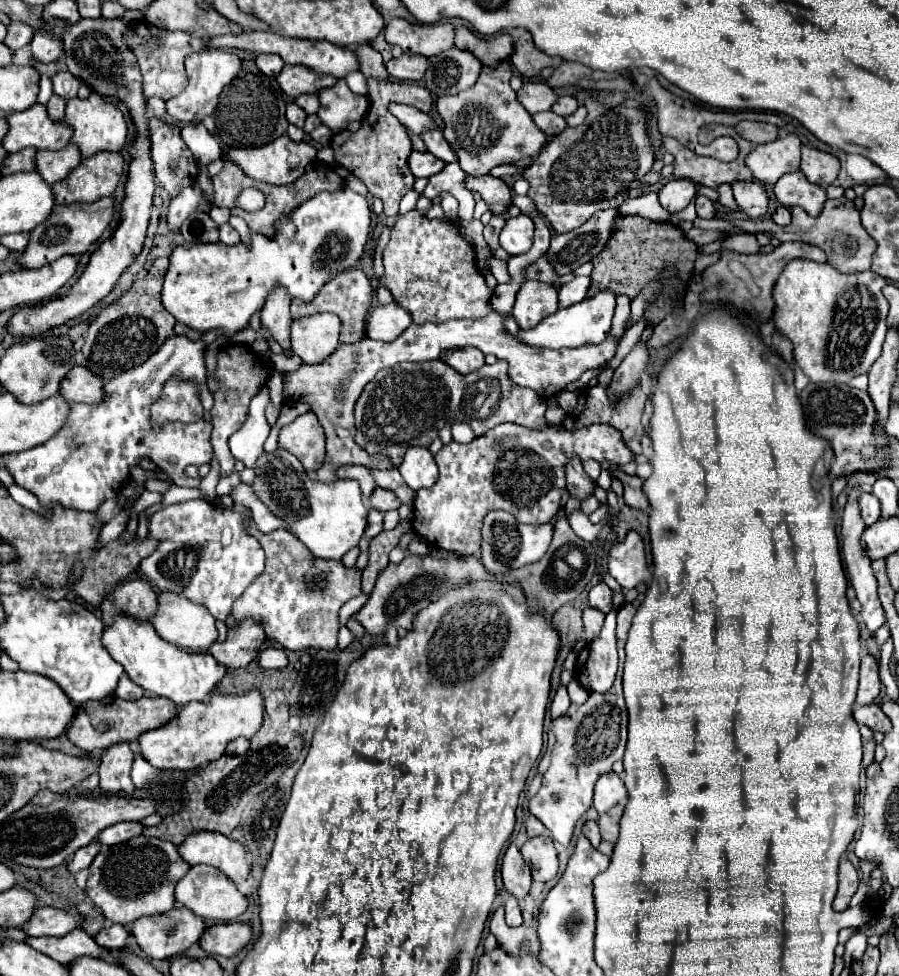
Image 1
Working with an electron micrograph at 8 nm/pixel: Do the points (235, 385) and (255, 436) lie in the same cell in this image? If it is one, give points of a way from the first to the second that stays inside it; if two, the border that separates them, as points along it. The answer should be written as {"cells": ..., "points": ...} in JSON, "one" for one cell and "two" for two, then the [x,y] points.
{"cells":"two","points":[[236,460],[229,449],[228,440],[243,426],[248,417],[251,401],[259,394],[261,387],[266,386]]}

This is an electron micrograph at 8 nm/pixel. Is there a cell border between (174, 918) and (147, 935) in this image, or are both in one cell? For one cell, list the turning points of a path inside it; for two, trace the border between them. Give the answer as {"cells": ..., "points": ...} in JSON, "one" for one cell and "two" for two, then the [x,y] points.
{"cells":"one","points":[[146,932]]}

